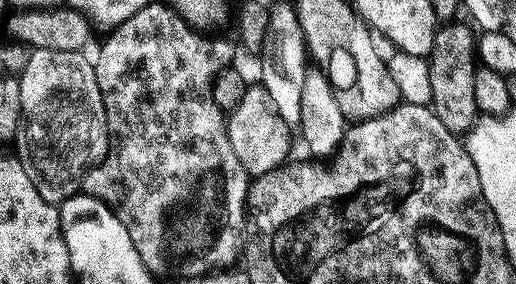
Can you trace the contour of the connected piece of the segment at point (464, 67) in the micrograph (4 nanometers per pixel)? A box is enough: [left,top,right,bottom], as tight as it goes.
[427,19,479,135]

